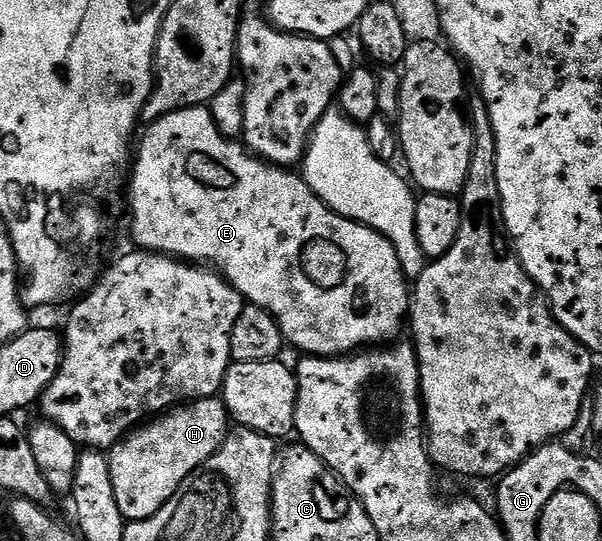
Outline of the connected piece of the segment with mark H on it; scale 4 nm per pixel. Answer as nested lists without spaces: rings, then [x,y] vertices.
[[[206,397],[151,420],[118,441],[108,453],[109,474],[127,522],[143,521],[156,513],[182,486],[184,479],[216,453],[230,432],[230,416],[221,398]]]

